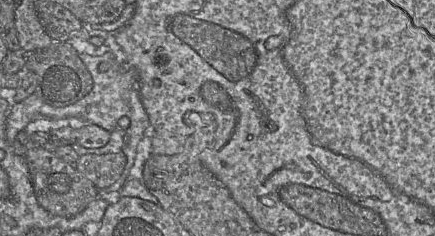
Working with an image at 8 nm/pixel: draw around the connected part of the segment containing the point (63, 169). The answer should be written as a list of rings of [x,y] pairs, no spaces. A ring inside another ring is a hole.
[[[31,136],[27,143],[25,160],[37,201],[49,213],[71,218],[81,213],[91,202],[99,198],[98,189],[76,169],[74,164],[69,164],[54,153],[45,150],[32,141]]]

